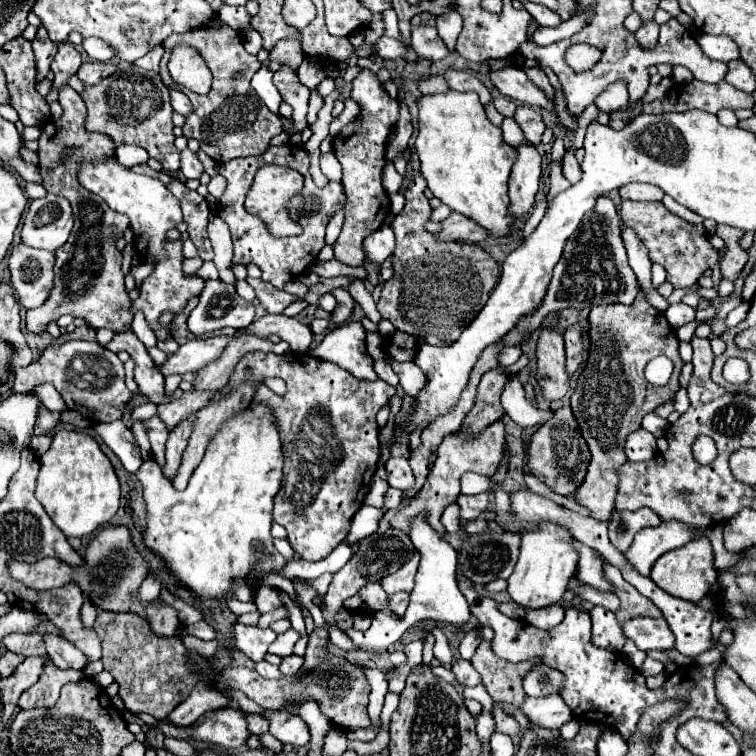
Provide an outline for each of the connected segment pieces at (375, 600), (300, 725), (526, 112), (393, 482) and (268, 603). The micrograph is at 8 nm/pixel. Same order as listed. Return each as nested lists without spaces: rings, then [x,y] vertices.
[[[369,583],[365,585],[359,595],[365,599],[365,603],[369,605],[369,609],[373,611],[383,611],[389,605],[389,595],[383,591],[383,587],[379,583]]]
[[[265,711],[265,717],[269,719],[271,735],[275,735],[281,743],[291,743],[293,747],[307,745],[309,729],[299,715],[287,711]]]
[[[519,105],[517,111],[515,111],[515,115],[513,115],[513,119],[515,119],[517,125],[521,127],[525,139],[527,139],[529,143],[533,143],[533,145],[539,145],[541,135],[543,135],[543,131],[545,131],[545,123],[543,123],[541,115],[539,115],[535,109],[527,107],[527,105]]]
[[[391,457],[387,463],[387,477],[389,477],[389,485],[395,489],[409,489],[413,487],[413,471],[409,467],[409,461],[403,457]]]
[[[261,587],[257,593],[255,593],[255,605],[259,607],[261,613],[267,613],[271,609],[277,609],[281,607],[281,599],[279,599],[279,589],[275,587]]]

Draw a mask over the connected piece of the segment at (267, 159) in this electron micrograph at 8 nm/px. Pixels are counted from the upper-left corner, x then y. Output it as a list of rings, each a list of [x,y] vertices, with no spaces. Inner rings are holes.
[[[283,145],[283,147],[269,147],[261,157],[241,157],[241,159],[231,159],[227,163],[223,163],[219,167],[219,175],[223,175],[227,179],[227,187],[219,199],[219,207],[217,213],[219,217],[229,225],[231,229],[231,239],[235,245],[235,257],[233,263],[257,263],[263,271],[263,281],[269,281],[273,287],[283,289],[283,285],[297,275],[297,271],[305,271],[313,261],[315,255],[319,255],[319,251],[325,245],[325,227],[331,221],[331,217],[345,207],[345,191],[341,183],[327,183],[327,187],[319,189],[311,175],[309,175],[309,155],[305,149],[301,149],[299,145]],[[265,163],[277,163],[277,165],[285,165],[291,167],[295,171],[299,171],[303,175],[303,189],[297,195],[297,201],[291,201],[289,207],[289,215],[303,227],[301,235],[297,237],[287,237],[287,239],[275,239],[265,223],[261,223],[261,219],[249,215],[243,207],[245,201],[245,193],[247,187],[251,185],[253,177],[255,177],[255,167],[261,167]]]

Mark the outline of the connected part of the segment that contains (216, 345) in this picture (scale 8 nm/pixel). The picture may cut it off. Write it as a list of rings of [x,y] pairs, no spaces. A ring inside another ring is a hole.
[[[211,337],[211,339],[195,339],[185,345],[179,345],[177,353],[169,355],[167,361],[158,365],[160,372],[167,375],[185,375],[205,367],[209,361],[217,359],[231,337]]]

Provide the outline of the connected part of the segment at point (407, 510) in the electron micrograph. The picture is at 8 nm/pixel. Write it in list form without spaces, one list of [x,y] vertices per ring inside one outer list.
[[[497,421],[497,423],[489,425],[475,439],[463,439],[463,437],[457,437],[457,435],[447,435],[443,439],[443,443],[439,445],[437,461],[431,467],[423,489],[417,493],[417,497],[407,507],[397,509],[397,513],[389,521],[389,527],[401,529],[401,531],[405,531],[405,535],[409,535],[409,527],[411,527],[413,517],[423,511],[423,513],[427,513],[427,523],[439,535],[445,535],[447,531],[441,525],[441,513],[443,513],[443,509],[447,505],[455,503],[455,499],[459,495],[459,479],[461,479],[461,475],[467,473],[467,471],[473,471],[473,473],[479,473],[479,475],[485,475],[485,477],[493,477],[497,473],[497,467],[499,467],[501,459],[503,459],[503,451],[505,451],[505,427],[503,427],[503,421]]]

